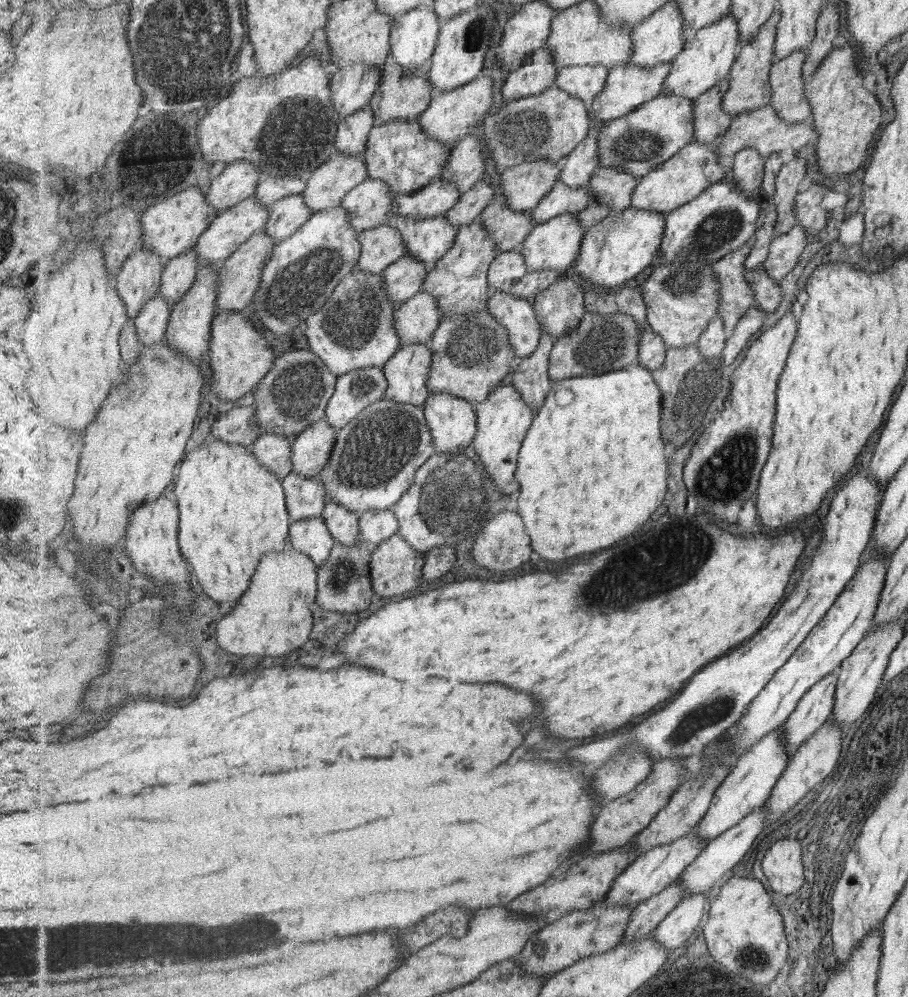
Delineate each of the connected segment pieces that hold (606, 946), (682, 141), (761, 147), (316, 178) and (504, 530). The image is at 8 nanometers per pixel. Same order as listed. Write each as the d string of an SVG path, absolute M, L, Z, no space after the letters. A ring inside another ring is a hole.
M605 901L596 903L586 910L575 910L533 934L523 952L514 960L526 974L551 978L552 974L555 975L577 964L581 959L605 953L621 943L634 910L630 906L610 906Z
M661 92L659 97L641 105L624 117L608 121L599 133L600 167L623 166L629 174L642 178L668 162L696 138L694 100Z
M769 104L760 109L736 115L731 127L717 139L719 145L717 145L716 154L721 162L725 162L727 156L736 157L738 152L745 148L755 148L755 150L759 150L760 158L767 161L773 154L776 154L775 152L783 152L787 148L793 148L796 152L818 136L813 118L791 124L791 122L785 122L783 118L779 118L777 110Z
M337 152L325 165L316 169L307 179L307 189L302 192L305 196L305 204L311 208L313 213L342 206L344 198L362 182L369 178L368 167L365 158L361 155L343 154Z
M501 512L494 515L475 536L471 554L475 564L493 572L511 572L517 570L521 564L525 564L531 558L531 538L525 530L521 516L515 512ZM507 566L515 566L515 568L507 568Z

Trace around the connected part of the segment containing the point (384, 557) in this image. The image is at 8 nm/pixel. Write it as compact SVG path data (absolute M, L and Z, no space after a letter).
M399 533L373 548L371 557L373 590L385 598L401 596L423 585L426 554L416 550Z

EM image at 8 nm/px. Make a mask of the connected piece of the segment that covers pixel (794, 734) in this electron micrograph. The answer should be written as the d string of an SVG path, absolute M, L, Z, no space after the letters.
M837 667L829 673L829 676L817 682L808 693L805 693L805 696L801 697L796 712L785 723L783 739L787 745L789 760L797 753L797 749L829 720L836 705L840 673L841 668Z

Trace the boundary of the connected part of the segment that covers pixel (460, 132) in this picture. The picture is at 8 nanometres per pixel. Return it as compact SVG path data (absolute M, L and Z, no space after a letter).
M481 75L465 86L434 94L429 108L421 115L421 126L429 136L453 146L463 137L480 130L479 122L486 118L491 104L493 104L493 78Z

